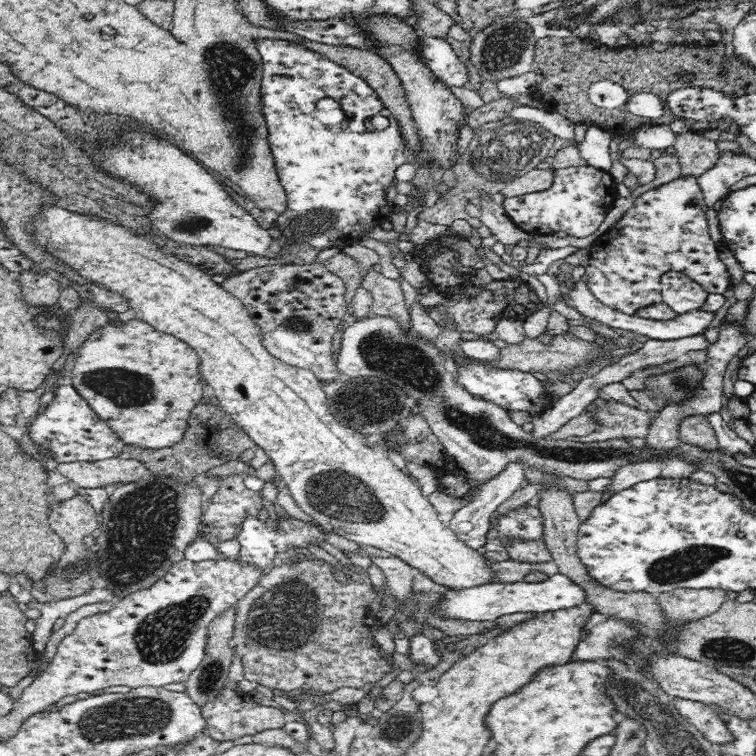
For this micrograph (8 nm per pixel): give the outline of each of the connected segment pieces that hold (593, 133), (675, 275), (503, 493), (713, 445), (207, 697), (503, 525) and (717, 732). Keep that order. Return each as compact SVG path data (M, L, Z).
M593 122L585 133L582 142L576 143L580 155L590 166L609 172L612 166L610 159L610 141L612 136L608 131Z
M666 272L660 281L663 303L678 315L702 308L707 299L704 287L681 272Z
M511 462L492 480L486 482L480 486L479 491L475 494L475 499L473 501L465 502L464 506L456 511L453 518L450 520L449 527L458 535L460 540L464 541L466 545L470 548L477 549L480 546L489 546L486 540L486 533L488 532L488 527L490 524L490 516L492 512L504 502L508 500L516 490L520 489L520 484L524 482L525 472L524 464L518 462Z
M694 414L688 416L680 422L678 426L679 440L691 446L699 446L704 450L717 450L719 442L717 441L716 432L707 415Z
M236 605L230 606L222 614L218 614L210 624L208 624L208 641L206 642L206 657L195 669L188 682L185 683L186 695L188 695L198 706L202 707L208 702L212 702L218 694L223 692L228 680L234 650L230 645L235 630Z
M521 507L510 511L497 520L497 532L501 538L508 537L510 541L543 540L543 516L538 507Z
M676 696L674 706L713 745L718 746L733 739L726 727L727 717L718 716L708 704Z

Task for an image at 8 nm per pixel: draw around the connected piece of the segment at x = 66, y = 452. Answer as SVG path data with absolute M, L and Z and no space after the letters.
M61 385L47 397L47 407L27 428L30 438L41 450L56 462L88 461L100 462L122 456L125 443L102 420L72 385Z

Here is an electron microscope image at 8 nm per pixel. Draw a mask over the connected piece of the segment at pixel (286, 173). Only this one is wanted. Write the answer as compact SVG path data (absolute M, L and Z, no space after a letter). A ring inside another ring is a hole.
M270 38L256 39L255 43L264 64L260 100L268 126L270 150L276 160L280 185L286 192L290 216L296 216L290 222L286 221L286 226L289 223L292 228L290 235L282 233L278 223L273 223L270 227L280 231L282 240L292 236L294 243L299 243L306 236L308 244L320 252L324 248L334 247L341 250L344 246L361 240L376 224L385 226L392 217L389 214L392 204L386 200L386 190L396 178L394 172L398 166L415 160L400 132L398 118L392 118L390 111L384 108L383 102L380 102L374 89L364 79L345 66L304 47L302 43ZM322 98L332 98L340 104L340 110L344 112L342 122L324 122L324 114L316 110L316 102ZM378 114L389 118L390 125L384 130L369 126L369 120Z

